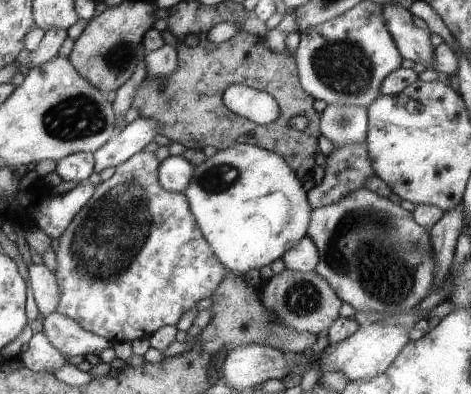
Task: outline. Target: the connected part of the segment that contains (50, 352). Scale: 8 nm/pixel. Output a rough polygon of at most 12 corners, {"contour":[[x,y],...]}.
{"contour":[[33,334],[16,358],[31,371],[51,374],[65,356]]}

